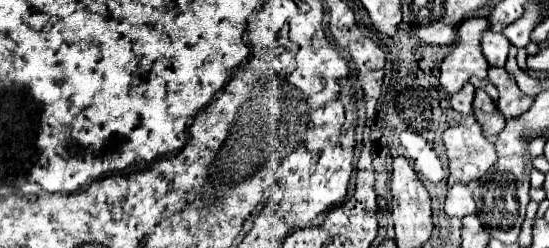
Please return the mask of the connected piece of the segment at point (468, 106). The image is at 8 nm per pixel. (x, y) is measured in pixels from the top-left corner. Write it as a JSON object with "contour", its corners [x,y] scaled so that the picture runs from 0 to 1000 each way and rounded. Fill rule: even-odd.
{"contour":[[[852,331],[838,371],[831,371],[831,379],[823,379],[823,395],[820,395],[820,411],[823,411],[823,435],[827,444],[834,444],[834,452],[842,452],[842,460],[852,460],[856,444],[860,444],[860,403],[863,403],[863,347]]]}

